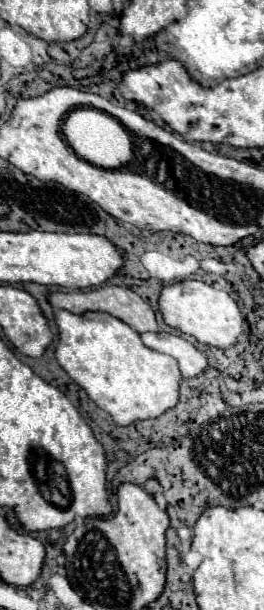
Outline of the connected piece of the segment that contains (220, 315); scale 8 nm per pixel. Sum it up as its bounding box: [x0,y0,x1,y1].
[158,281,244,349]

